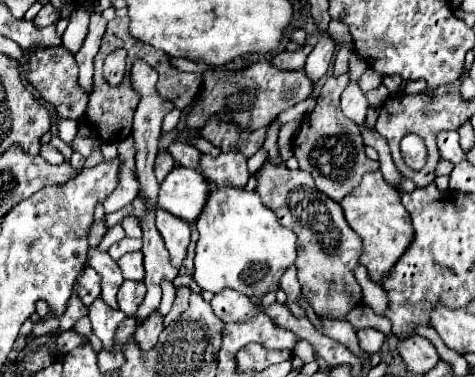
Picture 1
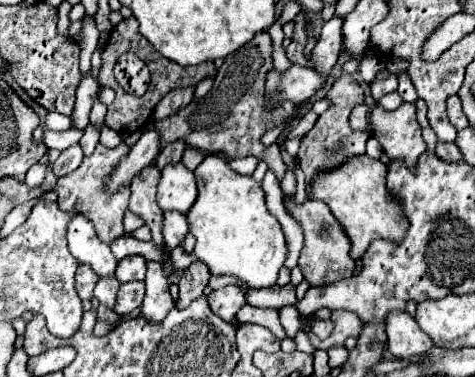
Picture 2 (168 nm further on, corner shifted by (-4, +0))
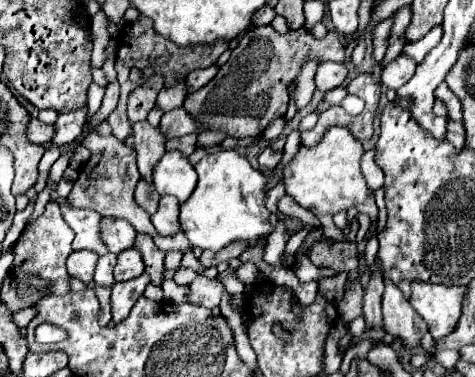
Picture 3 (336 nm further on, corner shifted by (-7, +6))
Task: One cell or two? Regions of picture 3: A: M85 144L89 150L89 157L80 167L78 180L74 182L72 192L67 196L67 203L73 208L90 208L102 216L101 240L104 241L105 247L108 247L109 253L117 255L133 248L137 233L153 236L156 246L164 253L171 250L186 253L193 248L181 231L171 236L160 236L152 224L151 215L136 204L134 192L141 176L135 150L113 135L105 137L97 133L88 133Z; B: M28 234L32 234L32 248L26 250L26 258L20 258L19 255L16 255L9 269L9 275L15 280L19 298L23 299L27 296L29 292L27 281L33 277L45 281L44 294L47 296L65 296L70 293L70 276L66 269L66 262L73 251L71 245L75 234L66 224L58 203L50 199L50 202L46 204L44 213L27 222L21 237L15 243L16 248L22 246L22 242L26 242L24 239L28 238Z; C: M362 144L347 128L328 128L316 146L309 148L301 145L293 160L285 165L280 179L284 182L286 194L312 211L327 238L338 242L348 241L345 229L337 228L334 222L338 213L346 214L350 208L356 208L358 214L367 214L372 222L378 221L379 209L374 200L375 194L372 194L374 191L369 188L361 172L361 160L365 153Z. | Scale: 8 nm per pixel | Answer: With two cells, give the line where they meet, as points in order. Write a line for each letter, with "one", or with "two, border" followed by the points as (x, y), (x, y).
A: two, border (102, 217), (124, 219), (135, 229), (136, 233)
B: one
C: one

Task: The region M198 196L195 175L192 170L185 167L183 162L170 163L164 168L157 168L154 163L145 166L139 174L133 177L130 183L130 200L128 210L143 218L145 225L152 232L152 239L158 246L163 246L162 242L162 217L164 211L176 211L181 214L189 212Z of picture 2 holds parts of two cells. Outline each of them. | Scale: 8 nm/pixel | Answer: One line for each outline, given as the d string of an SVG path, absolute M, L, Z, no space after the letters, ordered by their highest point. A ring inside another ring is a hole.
M183 162L170 163L160 169L156 200L163 211L189 212L198 196L195 175Z
M154 163L145 166L139 174L133 177L130 183L130 200L128 210L143 218L145 225L152 232L152 239L158 246L162 242L162 217L163 210L157 204L157 183L161 179L160 168Z

